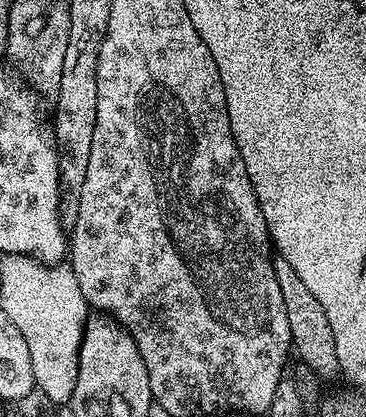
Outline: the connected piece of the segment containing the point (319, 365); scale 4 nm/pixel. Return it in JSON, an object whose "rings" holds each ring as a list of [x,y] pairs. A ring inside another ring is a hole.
{"rings":[[[277,256],[273,258],[273,267],[275,268],[275,280],[279,282],[279,293],[283,296],[283,308],[287,308],[287,325],[291,327],[291,336],[293,344],[292,353],[297,362],[305,362],[311,372],[315,372],[322,383],[329,384],[333,377],[341,374],[341,365],[339,356],[335,356],[335,336],[331,333],[331,323],[327,321],[327,312],[323,312],[319,300],[311,296],[311,291],[303,280],[295,273],[295,268],[287,264]]]}

